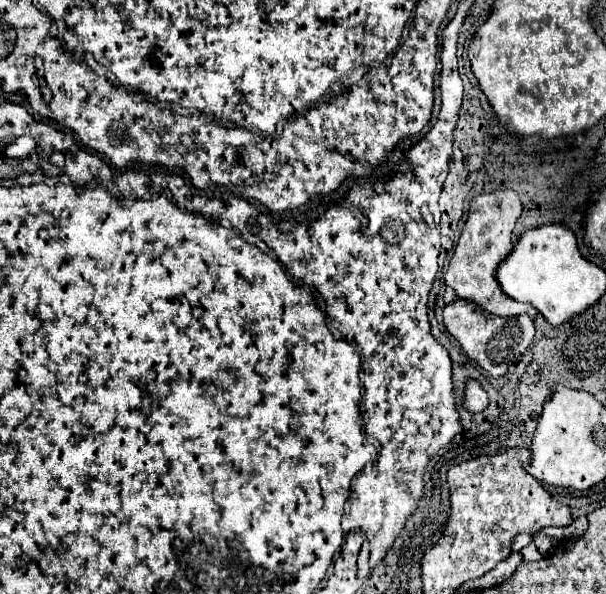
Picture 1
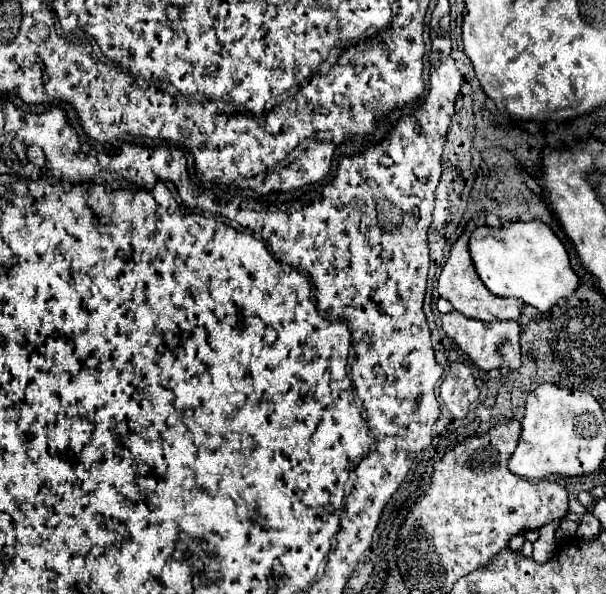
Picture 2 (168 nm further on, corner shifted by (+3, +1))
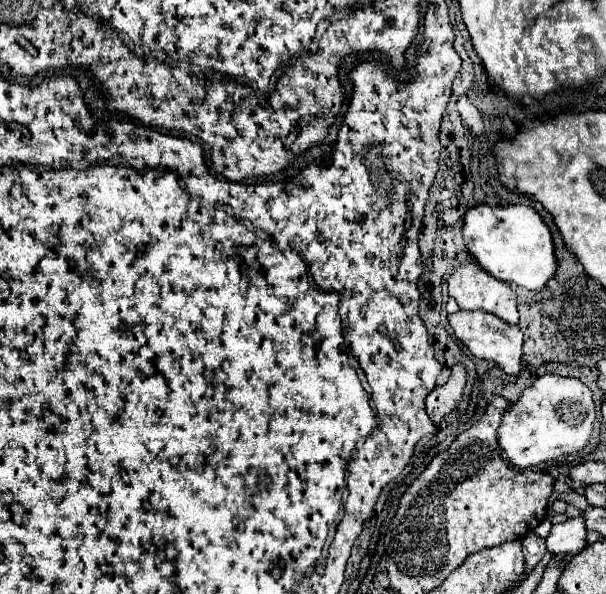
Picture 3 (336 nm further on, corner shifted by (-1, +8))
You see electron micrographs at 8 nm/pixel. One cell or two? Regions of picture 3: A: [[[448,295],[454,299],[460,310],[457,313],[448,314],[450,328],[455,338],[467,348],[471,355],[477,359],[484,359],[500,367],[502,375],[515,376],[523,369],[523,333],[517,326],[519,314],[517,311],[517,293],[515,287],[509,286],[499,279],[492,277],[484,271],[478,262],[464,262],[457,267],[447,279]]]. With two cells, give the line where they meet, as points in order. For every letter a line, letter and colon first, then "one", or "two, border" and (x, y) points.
A: two, border (460, 310), (485, 310), (495, 314), (503, 321), (516, 325)

